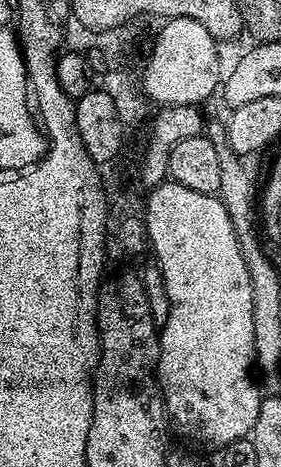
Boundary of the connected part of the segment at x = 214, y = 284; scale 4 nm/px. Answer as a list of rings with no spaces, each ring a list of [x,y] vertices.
[[[167,180],[159,182],[149,191],[150,195],[144,198],[144,217],[146,220],[146,237],[149,249],[154,250],[156,265],[162,271],[164,284],[168,288],[168,300],[170,311],[168,320],[160,328],[160,356],[158,357],[158,388],[162,392],[162,403],[166,405],[166,416],[171,423],[178,425],[178,430],[186,438],[194,442],[203,442],[206,446],[221,448],[232,444],[232,440],[240,440],[247,437],[253,431],[256,424],[256,416],[260,416],[260,404],[263,395],[258,394],[258,386],[254,383],[256,373],[256,361],[254,355],[253,338],[253,306],[252,306],[252,281],[249,280],[248,268],[241,256],[240,244],[237,243],[236,232],[233,231],[232,222],[228,218],[224,204],[218,196],[205,194],[204,192],[192,192],[192,188],[184,188],[184,184]]]

